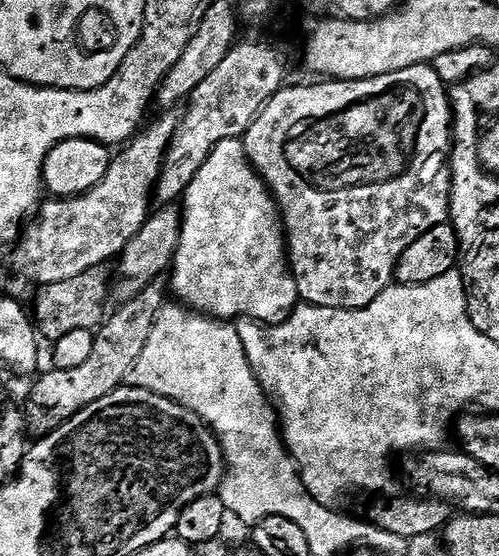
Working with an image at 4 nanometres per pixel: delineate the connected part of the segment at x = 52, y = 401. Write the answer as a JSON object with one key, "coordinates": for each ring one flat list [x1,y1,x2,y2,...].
{"coordinates":[[160,278,149,282,145,290,137,293,132,300,122,301,118,305,119,309,116,312,114,309,103,321,95,332,93,351,82,366,76,366,74,370,52,367,51,372,44,371,34,381,36,384,32,386,31,397,25,405,27,430,32,437,48,436,53,430,69,422,69,418,85,410,85,406,93,406,93,402,113,394,113,390,128,383,133,366,137,358,141,358,141,350,145,350,145,342,149,342,149,334,153,330,157,314,168,296,169,284,166,279]]}

